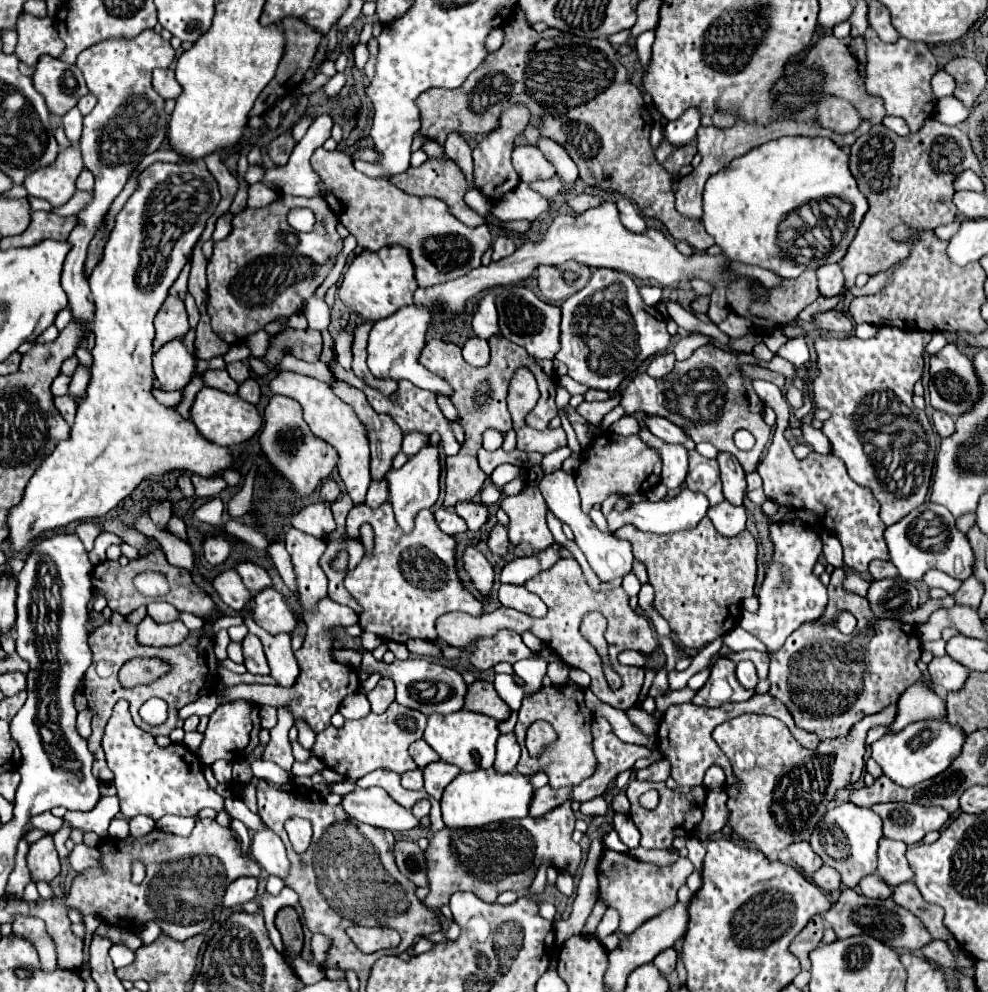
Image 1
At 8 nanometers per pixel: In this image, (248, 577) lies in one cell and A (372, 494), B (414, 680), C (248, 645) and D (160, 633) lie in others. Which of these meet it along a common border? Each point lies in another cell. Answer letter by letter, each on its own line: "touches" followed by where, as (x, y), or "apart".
A: apart
B: apart
C: apart
D: apart

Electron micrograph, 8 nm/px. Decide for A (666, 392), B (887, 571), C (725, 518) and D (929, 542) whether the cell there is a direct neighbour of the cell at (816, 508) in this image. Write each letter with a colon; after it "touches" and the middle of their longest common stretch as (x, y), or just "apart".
A: touches (763, 453)
B: touches (876, 559)
C: apart
D: touches (886, 543)

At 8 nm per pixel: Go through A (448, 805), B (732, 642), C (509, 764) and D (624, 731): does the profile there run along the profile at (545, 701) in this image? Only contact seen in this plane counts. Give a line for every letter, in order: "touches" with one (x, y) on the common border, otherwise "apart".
A: touches (521, 773)
B: apart
C: touches (520, 750)
D: touches (587, 706)

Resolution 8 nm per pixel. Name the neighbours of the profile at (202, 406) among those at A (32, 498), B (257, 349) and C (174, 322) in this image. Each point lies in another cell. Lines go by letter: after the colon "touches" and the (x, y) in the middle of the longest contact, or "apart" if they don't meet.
A: touches (204, 437)
B: apart
C: apart

